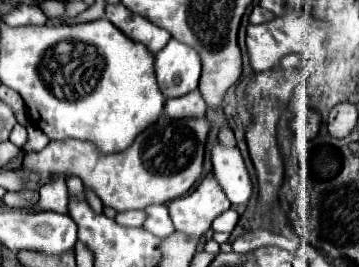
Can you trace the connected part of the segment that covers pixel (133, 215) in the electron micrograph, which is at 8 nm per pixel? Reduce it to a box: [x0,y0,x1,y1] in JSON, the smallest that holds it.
[115,210,145,226]

